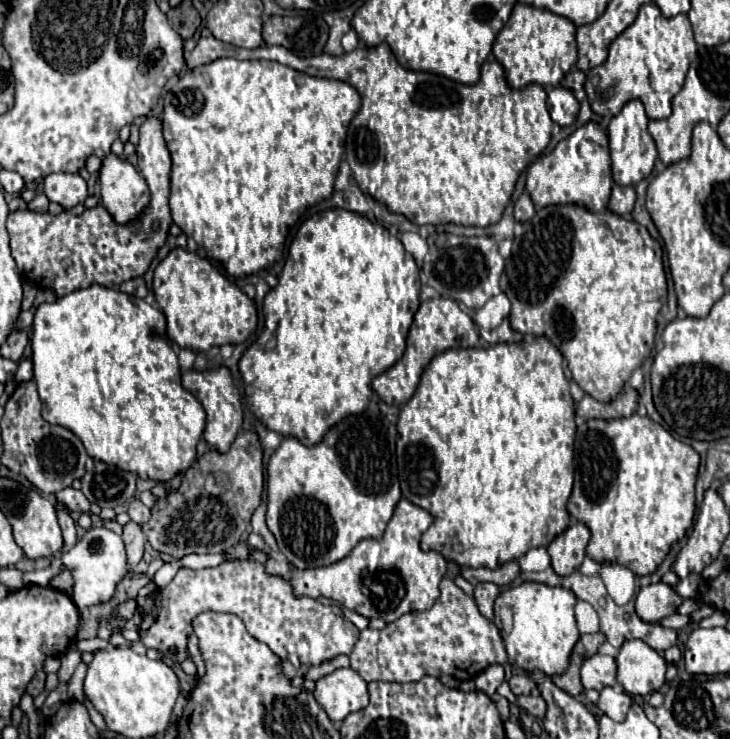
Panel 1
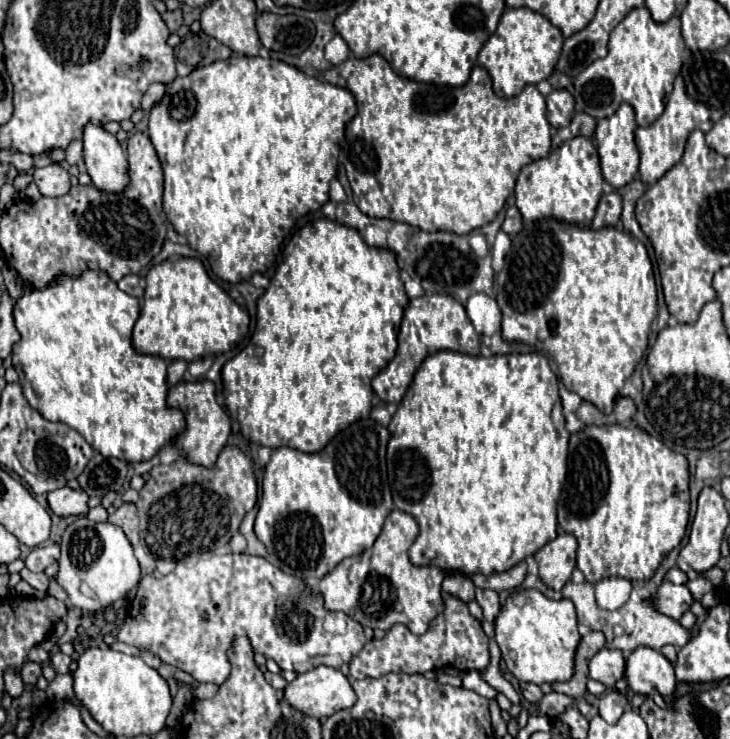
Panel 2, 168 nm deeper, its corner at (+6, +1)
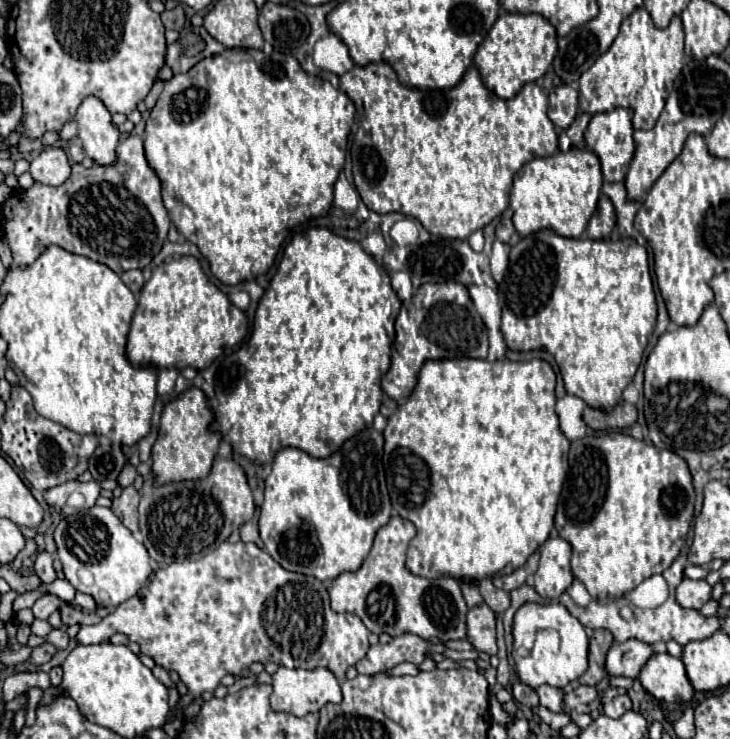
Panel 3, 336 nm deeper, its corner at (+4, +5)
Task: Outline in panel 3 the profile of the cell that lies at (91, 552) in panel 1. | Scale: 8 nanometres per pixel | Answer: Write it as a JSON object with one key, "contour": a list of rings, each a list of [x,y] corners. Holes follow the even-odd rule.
{"contour":[[[93,506],[89,510],[65,516],[53,534],[57,544],[57,556],[63,564],[65,578],[75,586],[77,592],[89,594],[99,606],[119,606],[133,598],[147,582],[153,572],[147,548],[133,538],[123,522],[109,510]]]}

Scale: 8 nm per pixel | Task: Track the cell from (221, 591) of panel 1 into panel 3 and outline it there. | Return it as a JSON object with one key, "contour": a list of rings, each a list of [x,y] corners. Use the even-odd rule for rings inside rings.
{"contour":[[[223,542],[201,560],[175,562],[155,572],[143,590],[139,590],[131,600],[119,604],[115,612],[99,624],[81,626],[75,640],[83,646],[101,644],[117,632],[123,632],[131,642],[137,642],[141,652],[151,656],[157,666],[179,674],[181,682],[187,686],[187,694],[179,698],[179,710],[189,706],[191,700],[199,698],[203,692],[213,692],[225,674],[239,678],[251,662],[275,662],[279,666],[305,670],[327,668],[339,682],[343,682],[347,668],[355,666],[369,650],[369,630],[365,624],[355,614],[333,612],[329,608],[329,594],[321,580],[285,570],[253,542]]]}

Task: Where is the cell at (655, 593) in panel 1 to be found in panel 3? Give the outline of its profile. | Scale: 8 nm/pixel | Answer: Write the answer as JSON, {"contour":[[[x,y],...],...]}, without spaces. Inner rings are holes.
{"contour":[[[685,578],[677,588],[677,600],[685,608],[701,608],[707,600],[711,600],[711,586],[707,580],[689,580]]]}

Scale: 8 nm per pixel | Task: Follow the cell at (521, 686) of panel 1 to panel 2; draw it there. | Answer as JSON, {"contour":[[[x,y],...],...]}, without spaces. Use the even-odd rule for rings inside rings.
{"contour":[[[521,684],[521,696],[525,698],[525,700],[529,700],[529,702],[539,702],[541,700],[541,696],[543,696],[543,692],[539,690],[539,686],[537,684]]]}

